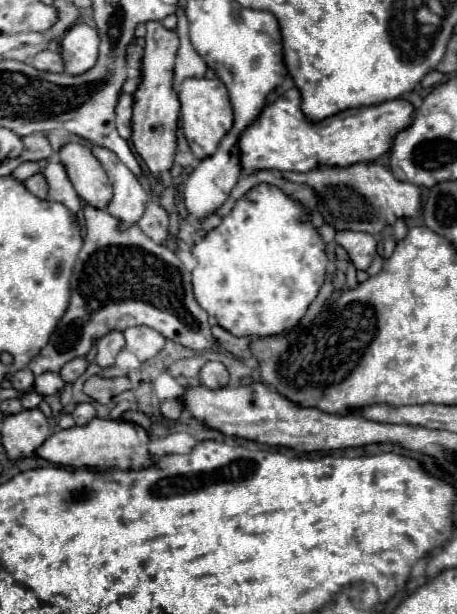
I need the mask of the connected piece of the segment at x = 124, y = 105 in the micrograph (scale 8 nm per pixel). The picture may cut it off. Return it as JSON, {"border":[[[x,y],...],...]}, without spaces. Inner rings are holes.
{"border":[[[123,95],[117,103],[117,131],[123,139],[129,141],[131,137],[131,103],[133,103],[133,95]]]}

